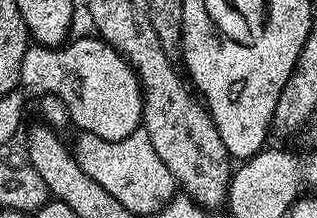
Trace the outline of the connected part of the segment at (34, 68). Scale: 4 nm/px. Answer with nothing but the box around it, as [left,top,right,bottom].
[19,37,143,142]

